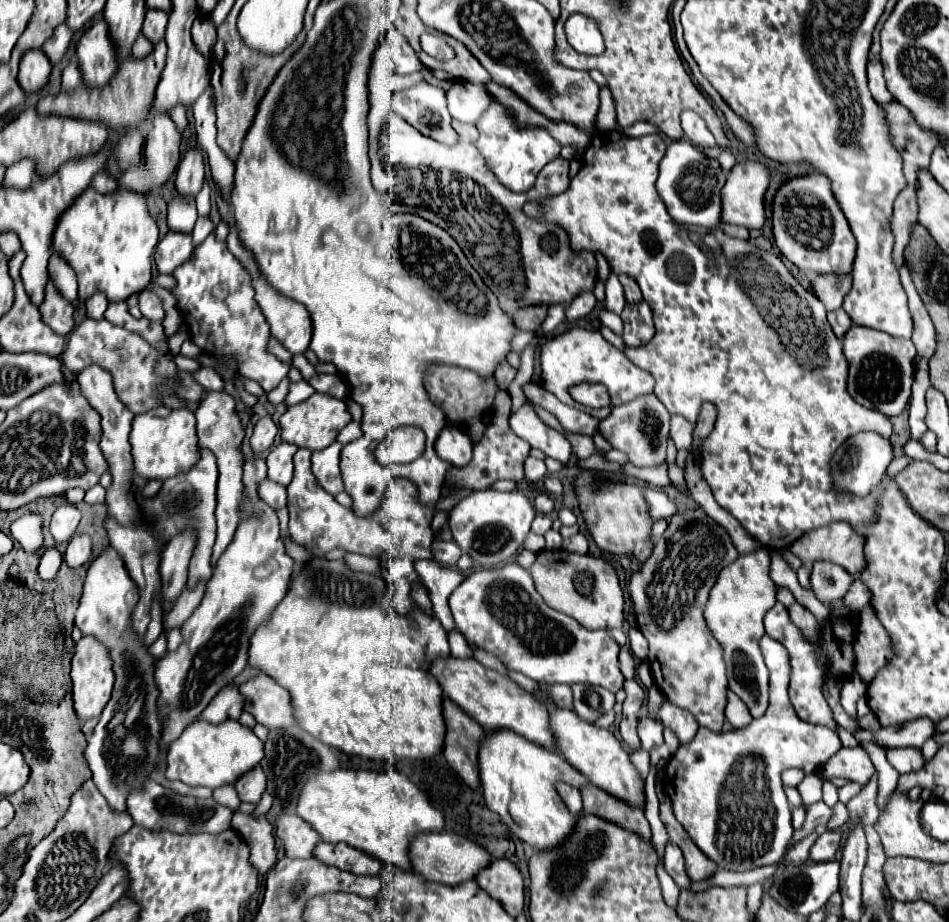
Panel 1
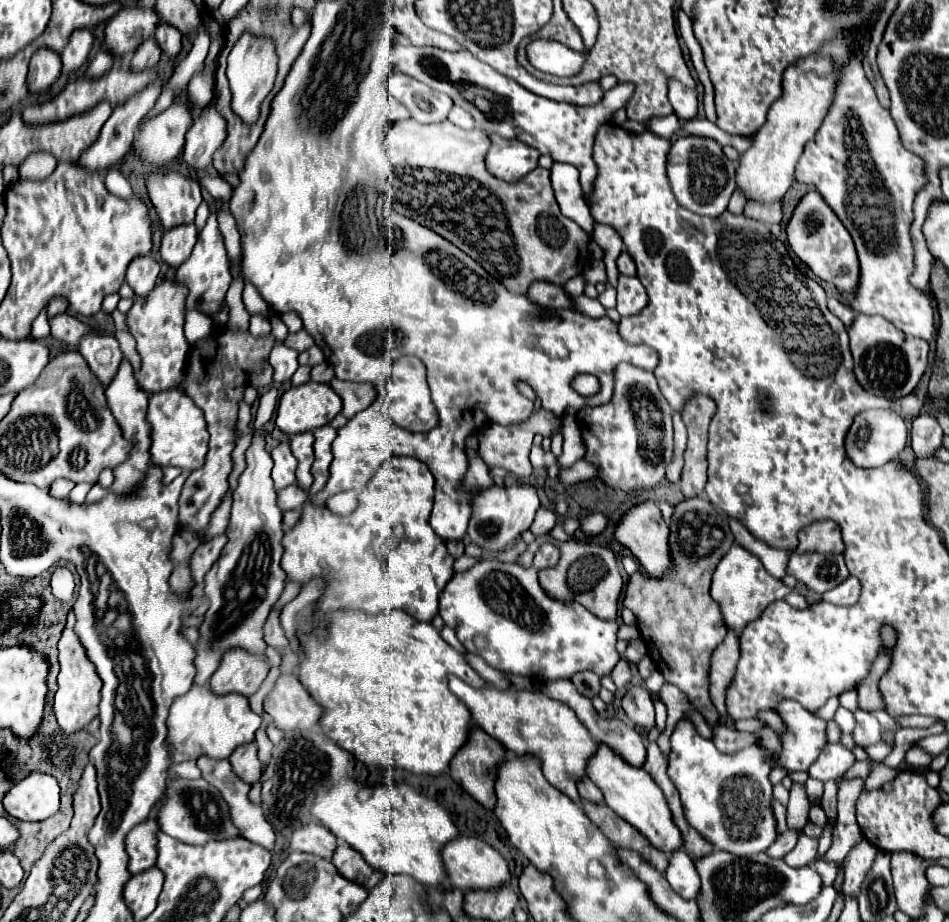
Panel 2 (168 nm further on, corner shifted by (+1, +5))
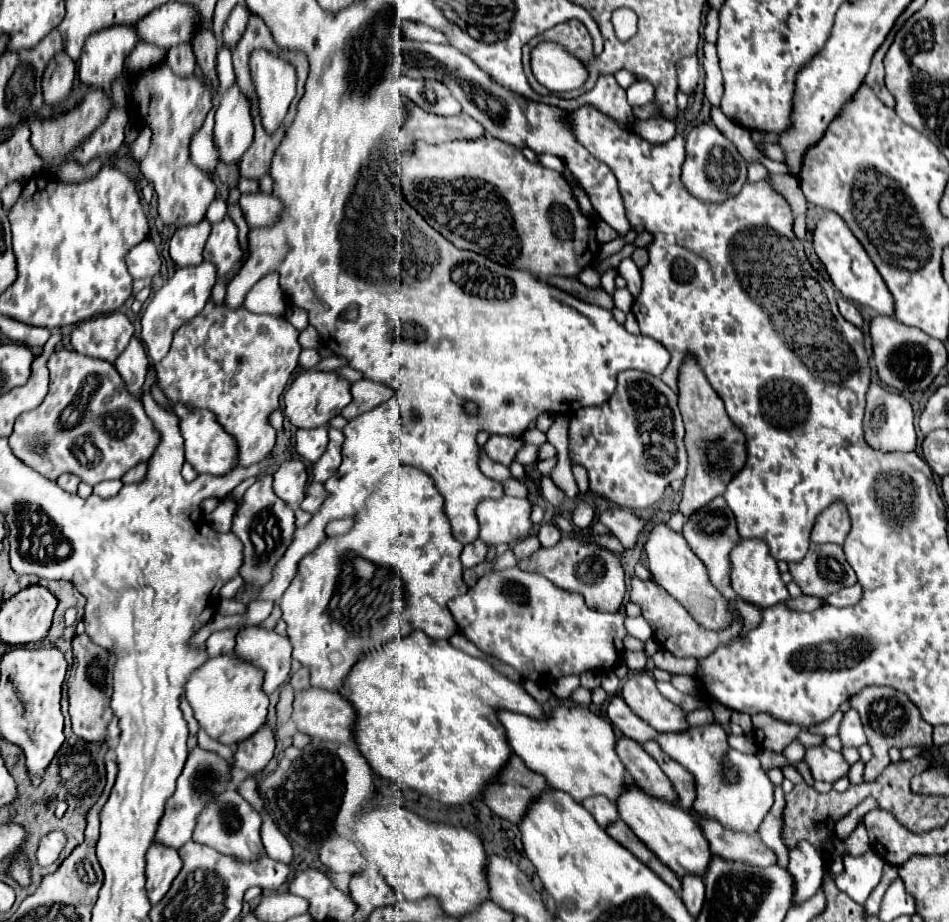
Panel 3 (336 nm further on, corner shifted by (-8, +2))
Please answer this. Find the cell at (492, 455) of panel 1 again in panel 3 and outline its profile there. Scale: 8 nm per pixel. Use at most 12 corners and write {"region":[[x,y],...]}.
{"region":[[489,435],[485,451],[493,461],[511,465],[525,447],[517,435]]}

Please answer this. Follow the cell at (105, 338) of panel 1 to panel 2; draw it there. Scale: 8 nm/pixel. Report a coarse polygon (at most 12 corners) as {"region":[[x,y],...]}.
{"region":[[164,280],[134,302],[144,392],[178,386],[188,288]]}

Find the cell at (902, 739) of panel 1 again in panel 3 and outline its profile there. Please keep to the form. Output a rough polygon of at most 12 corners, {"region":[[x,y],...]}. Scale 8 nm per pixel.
{"region":[[849,709],[839,737],[845,747],[867,745],[861,717]]}

